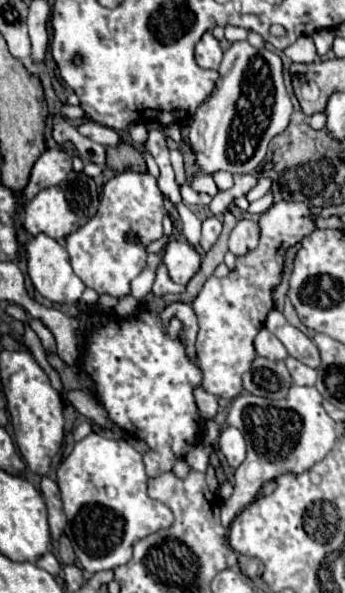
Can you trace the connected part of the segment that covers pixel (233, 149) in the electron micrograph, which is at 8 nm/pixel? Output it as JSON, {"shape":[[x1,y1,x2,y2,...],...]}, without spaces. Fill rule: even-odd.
{"shape":[[247,40,233,42,219,66,219,80,211,96,197,108,191,124,189,144,195,152,195,166,203,174,219,170,249,174,265,162,273,136,289,124,293,104,283,84,281,58,267,48,253,48]]}

